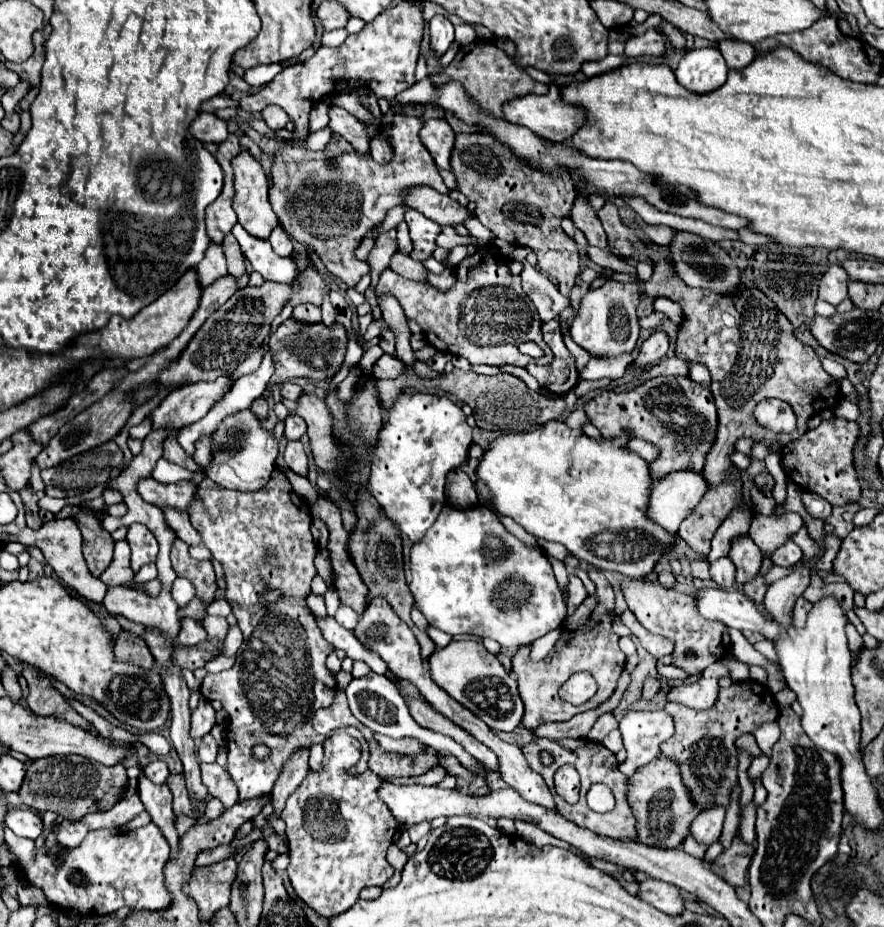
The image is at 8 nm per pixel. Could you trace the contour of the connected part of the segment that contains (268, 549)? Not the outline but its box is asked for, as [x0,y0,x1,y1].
[189,471,337,801]

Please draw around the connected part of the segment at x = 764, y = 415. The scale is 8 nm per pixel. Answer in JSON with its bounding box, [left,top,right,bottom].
[755,399,795,433]

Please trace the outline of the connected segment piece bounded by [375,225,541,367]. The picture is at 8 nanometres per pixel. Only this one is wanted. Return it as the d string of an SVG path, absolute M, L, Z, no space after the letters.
M441 227L437 247L467 247L467 257L455 267L455 285L449 291L439 291L423 281L409 281L385 269L377 283L377 295L391 293L403 307L405 315L417 321L429 345L437 351L461 355L471 365L521 365L525 367L531 357L519 357L519 343L535 341L541 345L539 313L531 299L521 289L519 275L511 275L509 257L495 251L491 243L479 247L475 241L457 235L453 227Z

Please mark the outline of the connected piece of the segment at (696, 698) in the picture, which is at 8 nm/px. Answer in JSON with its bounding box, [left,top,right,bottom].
[667,663,729,709]

